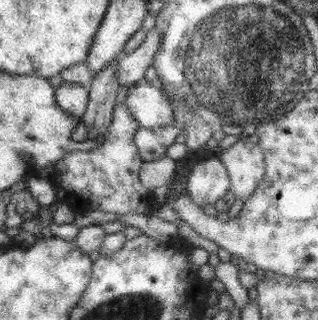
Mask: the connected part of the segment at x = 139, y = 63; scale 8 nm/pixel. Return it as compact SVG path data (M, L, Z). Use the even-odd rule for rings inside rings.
M152 28L146 40L132 54L124 54L120 58L120 67L118 67L118 80L122 88L130 88L137 82L144 79L146 70L153 66L154 59L158 51L162 49L164 40L162 32L158 28Z

